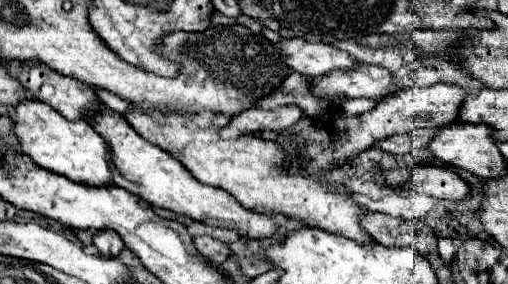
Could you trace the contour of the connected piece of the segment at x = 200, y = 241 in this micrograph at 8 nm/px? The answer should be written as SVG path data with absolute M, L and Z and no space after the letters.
M208 235L194 237L194 247L204 259L208 259L210 263L216 263L216 265L220 265L222 261L226 261L230 257L230 249L222 241L208 237Z

